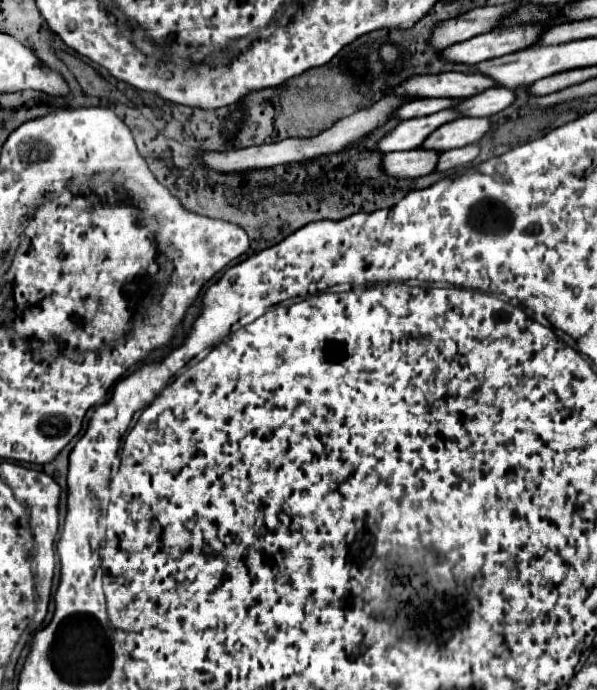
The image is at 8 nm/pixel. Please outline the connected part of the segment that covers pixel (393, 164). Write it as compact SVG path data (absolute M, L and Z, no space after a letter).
M424 149L394 151L394 153L384 153L382 169L390 177L416 179L432 173L436 167L436 161L438 161L436 151L424 151Z

